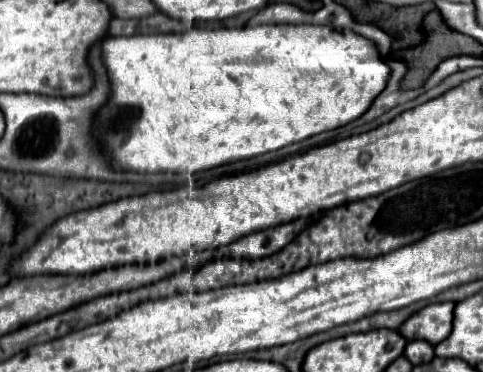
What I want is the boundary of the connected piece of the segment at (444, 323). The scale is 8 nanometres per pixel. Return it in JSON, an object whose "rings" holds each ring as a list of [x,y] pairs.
{"rings":[[[436,302],[428,304],[420,312],[412,314],[398,330],[408,340],[430,340],[432,344],[438,344],[446,340],[452,332],[452,320],[454,320],[454,306],[456,302]]]}

